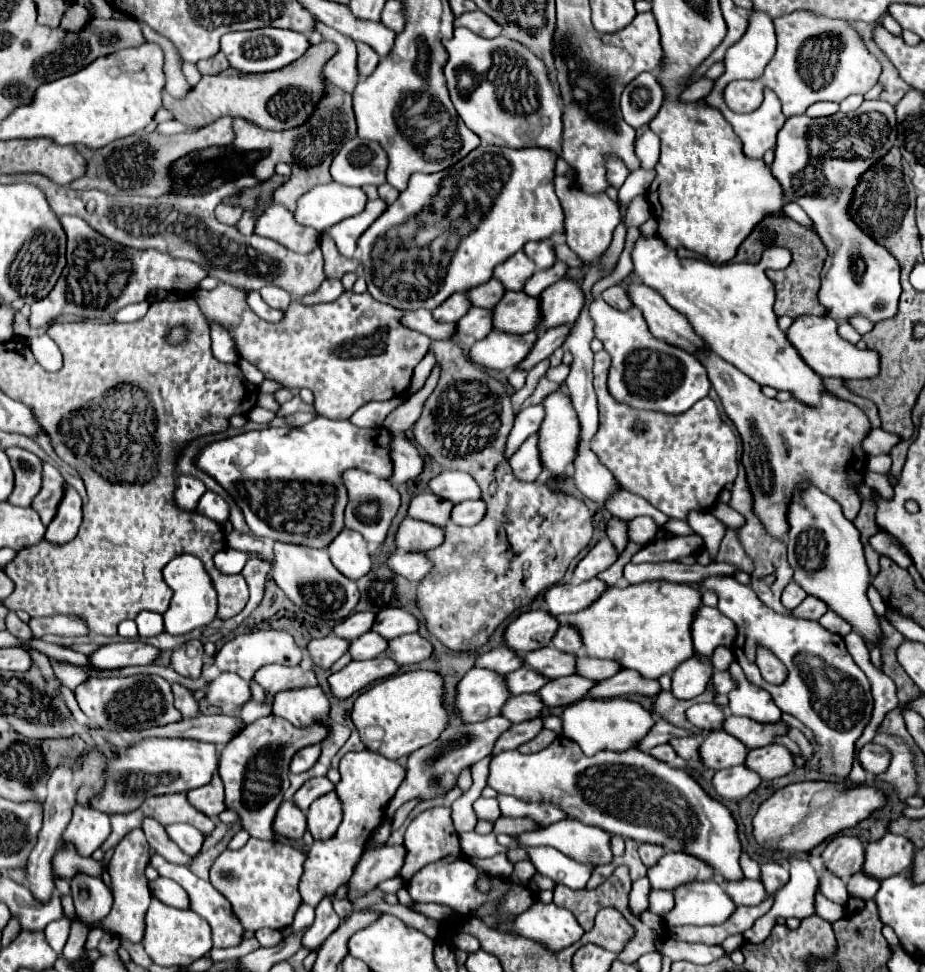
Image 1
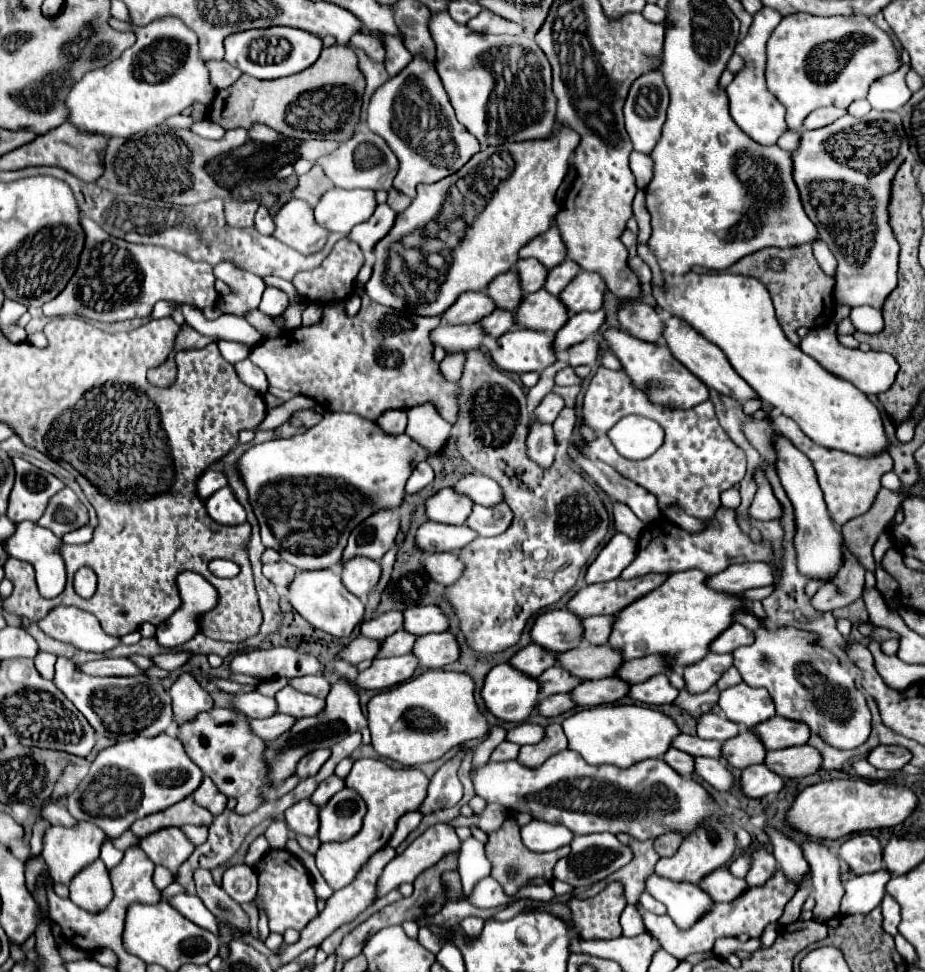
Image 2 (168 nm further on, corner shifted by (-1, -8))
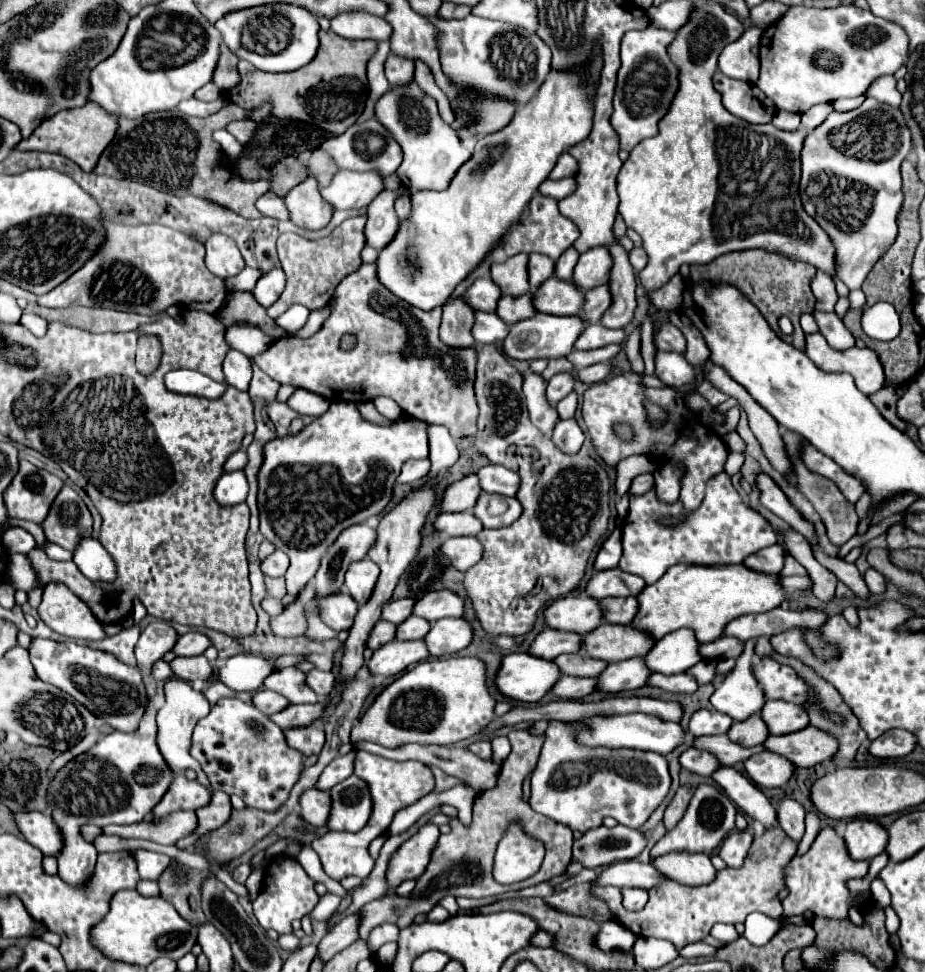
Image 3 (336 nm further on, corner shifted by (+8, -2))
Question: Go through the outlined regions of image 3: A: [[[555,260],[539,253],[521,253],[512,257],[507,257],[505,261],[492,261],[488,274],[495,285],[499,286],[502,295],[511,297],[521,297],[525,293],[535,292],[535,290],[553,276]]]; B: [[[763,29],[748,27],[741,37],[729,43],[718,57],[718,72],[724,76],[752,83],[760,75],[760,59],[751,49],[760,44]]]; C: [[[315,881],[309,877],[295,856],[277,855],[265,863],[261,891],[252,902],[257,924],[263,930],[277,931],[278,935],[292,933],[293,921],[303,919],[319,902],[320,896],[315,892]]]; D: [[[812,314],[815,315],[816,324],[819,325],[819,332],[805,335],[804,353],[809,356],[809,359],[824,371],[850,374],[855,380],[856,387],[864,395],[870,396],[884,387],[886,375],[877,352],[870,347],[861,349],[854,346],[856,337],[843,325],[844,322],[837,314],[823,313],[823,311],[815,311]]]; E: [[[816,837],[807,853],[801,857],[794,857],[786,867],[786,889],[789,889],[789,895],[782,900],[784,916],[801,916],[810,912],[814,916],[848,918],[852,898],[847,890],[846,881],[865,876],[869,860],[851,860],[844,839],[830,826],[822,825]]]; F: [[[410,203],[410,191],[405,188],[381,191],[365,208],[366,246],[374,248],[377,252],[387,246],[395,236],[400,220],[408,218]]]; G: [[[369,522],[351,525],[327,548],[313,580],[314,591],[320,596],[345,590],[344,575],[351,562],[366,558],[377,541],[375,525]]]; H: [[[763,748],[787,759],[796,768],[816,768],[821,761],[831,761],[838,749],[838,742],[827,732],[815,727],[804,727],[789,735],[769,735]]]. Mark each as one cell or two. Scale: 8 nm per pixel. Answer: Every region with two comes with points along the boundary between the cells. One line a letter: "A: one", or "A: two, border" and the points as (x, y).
A: two, border (528, 254), (526, 272), (531, 291)
B: one
C: one
D: two, border (819, 331), (832, 348), (843, 350), (853, 346)
E: one
F: two, border (409, 196), (401, 193), (393, 203), (395, 214), (399, 220)
G: one
H: one

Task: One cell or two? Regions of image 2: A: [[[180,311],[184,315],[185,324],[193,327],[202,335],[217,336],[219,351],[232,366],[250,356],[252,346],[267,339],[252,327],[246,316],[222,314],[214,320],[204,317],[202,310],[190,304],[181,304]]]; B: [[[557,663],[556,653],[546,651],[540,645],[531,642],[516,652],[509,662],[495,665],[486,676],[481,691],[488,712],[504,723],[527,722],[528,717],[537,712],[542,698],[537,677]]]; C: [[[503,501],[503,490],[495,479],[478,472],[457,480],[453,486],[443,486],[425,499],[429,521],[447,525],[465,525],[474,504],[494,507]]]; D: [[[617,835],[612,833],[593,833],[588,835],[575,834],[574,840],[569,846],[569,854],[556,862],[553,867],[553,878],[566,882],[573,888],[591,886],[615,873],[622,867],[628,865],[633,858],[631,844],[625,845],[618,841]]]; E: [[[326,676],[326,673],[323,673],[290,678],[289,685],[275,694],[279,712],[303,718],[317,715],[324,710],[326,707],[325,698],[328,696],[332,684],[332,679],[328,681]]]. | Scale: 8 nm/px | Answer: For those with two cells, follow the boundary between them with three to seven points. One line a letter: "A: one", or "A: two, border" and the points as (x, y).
A: two, border (221, 340), (237, 340), (251, 346)
B: two, border (508, 662), (522, 671), (536, 678)
C: two, border (453, 486), (457, 492), (466, 494), (475, 503)
D: one
E: two, border (288, 685), (306, 693), (324, 699)

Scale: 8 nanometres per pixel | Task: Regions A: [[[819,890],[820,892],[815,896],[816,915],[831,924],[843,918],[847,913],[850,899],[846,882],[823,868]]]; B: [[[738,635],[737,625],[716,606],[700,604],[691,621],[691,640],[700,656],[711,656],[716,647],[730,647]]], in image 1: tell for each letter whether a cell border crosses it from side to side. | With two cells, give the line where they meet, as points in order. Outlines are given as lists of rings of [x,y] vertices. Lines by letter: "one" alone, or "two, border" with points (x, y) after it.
A: two, border (820, 892), (829, 900), (846, 908)
B: one

